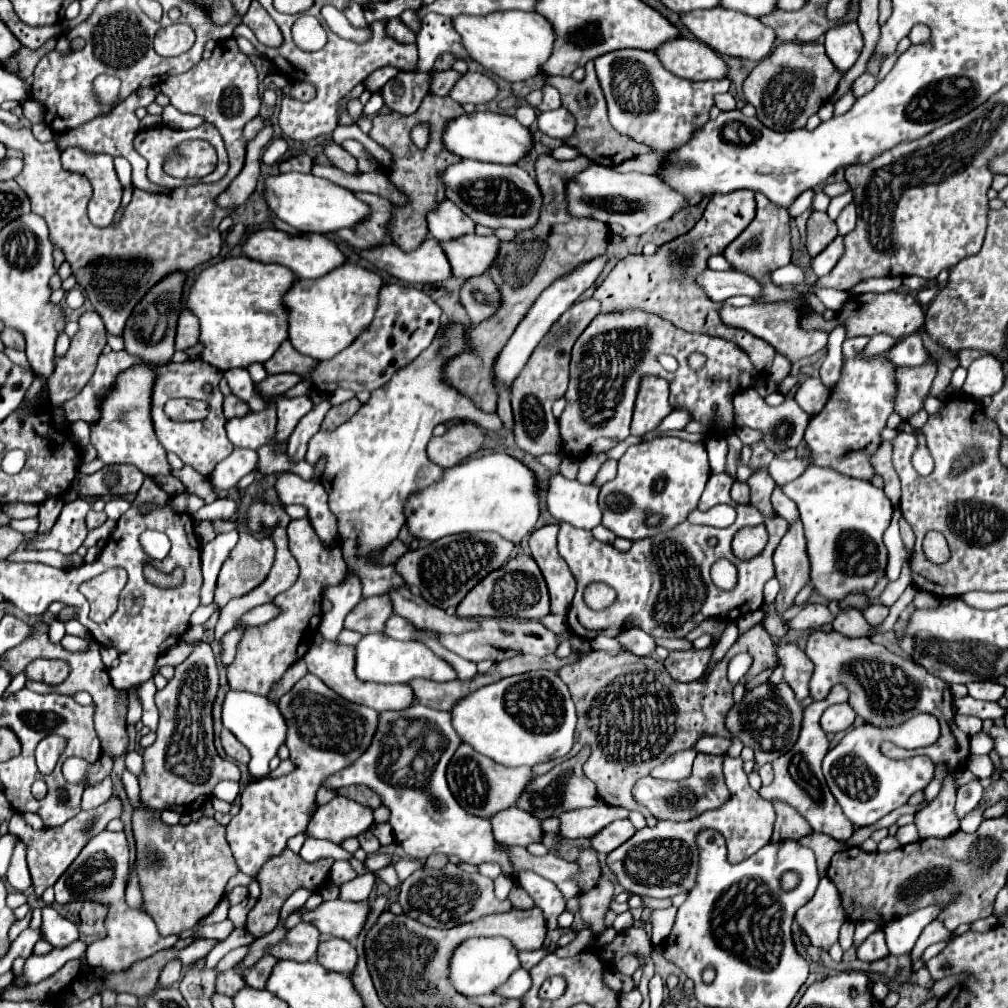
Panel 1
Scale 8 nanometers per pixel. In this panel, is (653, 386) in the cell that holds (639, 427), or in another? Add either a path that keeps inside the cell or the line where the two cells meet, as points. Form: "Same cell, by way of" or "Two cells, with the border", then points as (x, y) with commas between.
Same cell, by way of (644, 420)

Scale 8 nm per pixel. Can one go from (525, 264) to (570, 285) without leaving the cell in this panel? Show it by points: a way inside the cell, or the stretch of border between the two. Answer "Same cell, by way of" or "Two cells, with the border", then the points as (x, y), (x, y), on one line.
Two cells, with the border (529, 310), (536, 302), (536, 299), (550, 285), (554, 284), (554, 281), (569, 275), (580, 265), (598, 257)

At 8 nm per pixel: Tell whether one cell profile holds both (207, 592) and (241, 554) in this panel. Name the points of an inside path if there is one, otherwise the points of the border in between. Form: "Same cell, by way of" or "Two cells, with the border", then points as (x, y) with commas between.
Two cells, with the border (214, 601), (220, 569), (239, 541), (239, 530)

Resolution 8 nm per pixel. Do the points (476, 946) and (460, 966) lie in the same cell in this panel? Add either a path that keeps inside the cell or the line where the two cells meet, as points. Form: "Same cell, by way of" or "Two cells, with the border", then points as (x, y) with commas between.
Same cell, by way of (470, 956)

